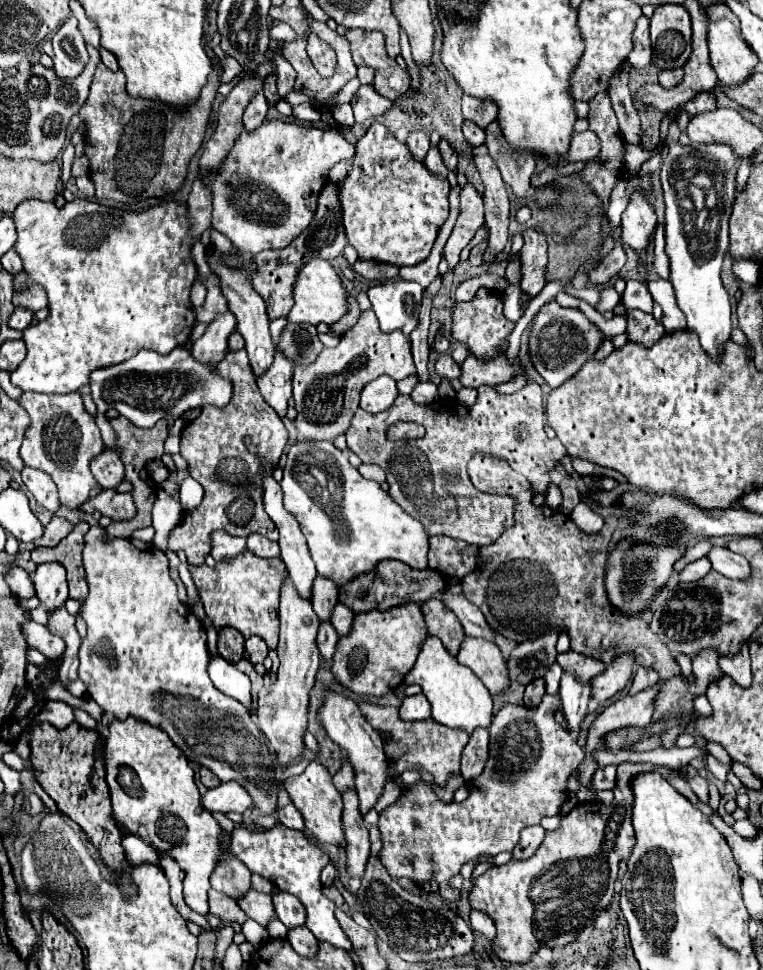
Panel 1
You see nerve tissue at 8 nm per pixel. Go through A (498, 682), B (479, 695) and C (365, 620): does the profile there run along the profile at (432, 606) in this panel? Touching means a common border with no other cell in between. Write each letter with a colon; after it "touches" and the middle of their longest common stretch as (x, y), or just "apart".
A: touches (459, 646)
B: touches (442, 644)
C: touches (423, 618)

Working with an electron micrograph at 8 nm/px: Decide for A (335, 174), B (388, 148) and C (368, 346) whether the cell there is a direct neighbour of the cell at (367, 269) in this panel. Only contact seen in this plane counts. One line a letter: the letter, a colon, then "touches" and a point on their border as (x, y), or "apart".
A: apart
B: touches (379, 261)
C: apart

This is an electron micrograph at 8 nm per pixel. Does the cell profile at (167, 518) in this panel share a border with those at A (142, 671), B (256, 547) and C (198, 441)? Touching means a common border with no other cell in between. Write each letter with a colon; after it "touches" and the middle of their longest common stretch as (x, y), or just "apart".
A: touches (159, 547)
B: apart
C: touches (169, 536)

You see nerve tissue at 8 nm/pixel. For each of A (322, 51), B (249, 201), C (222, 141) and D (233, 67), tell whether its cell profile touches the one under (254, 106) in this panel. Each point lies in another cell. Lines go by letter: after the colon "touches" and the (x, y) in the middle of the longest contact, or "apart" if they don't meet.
A: apart
B: touches (256, 127)
C: touches (245, 107)
D: apart

